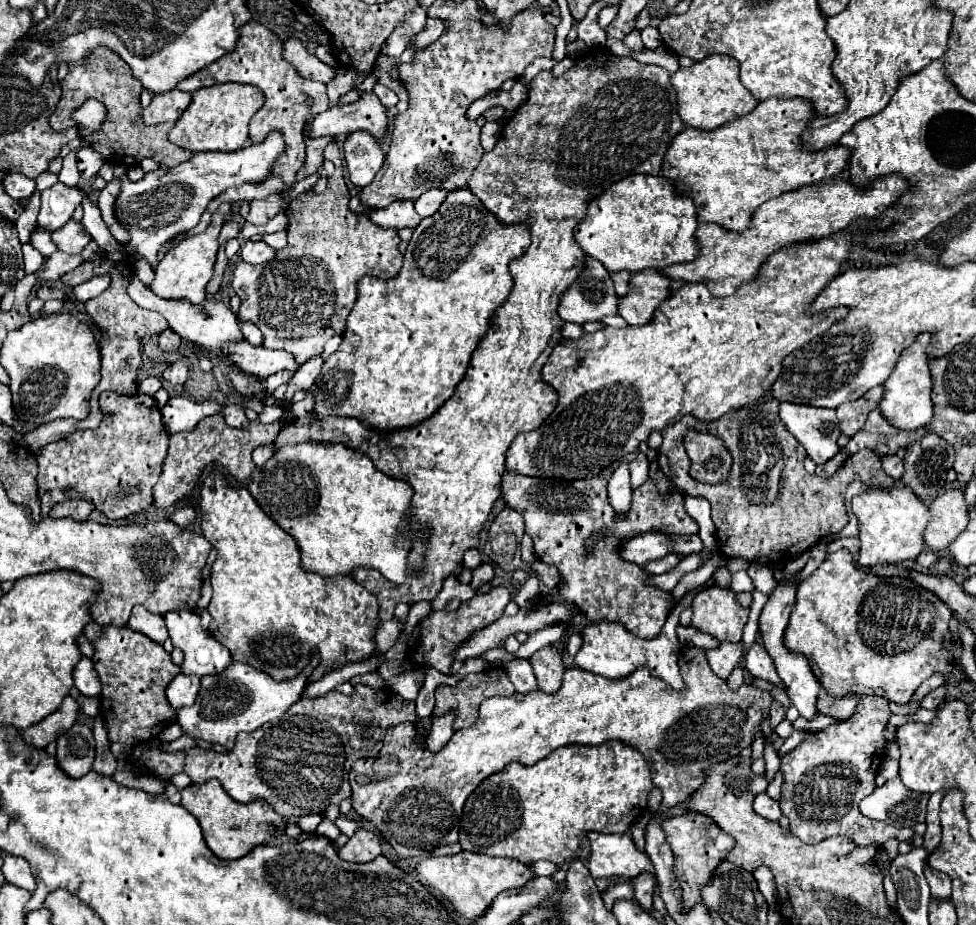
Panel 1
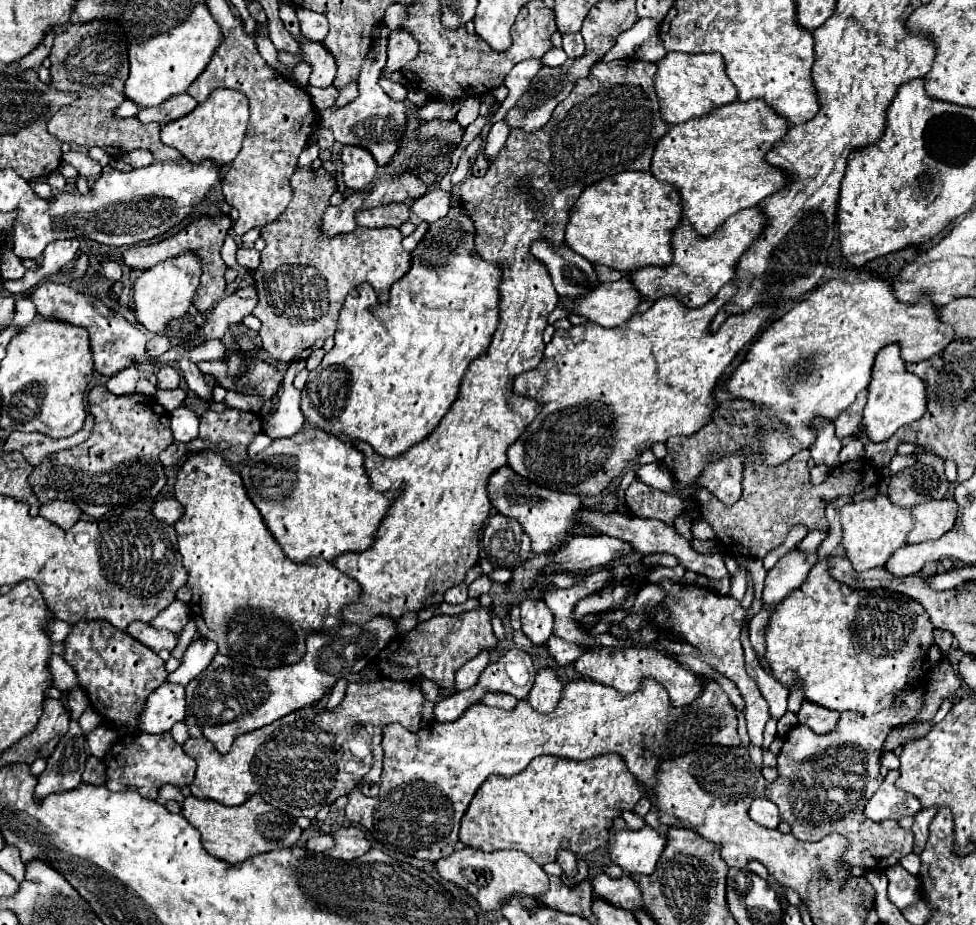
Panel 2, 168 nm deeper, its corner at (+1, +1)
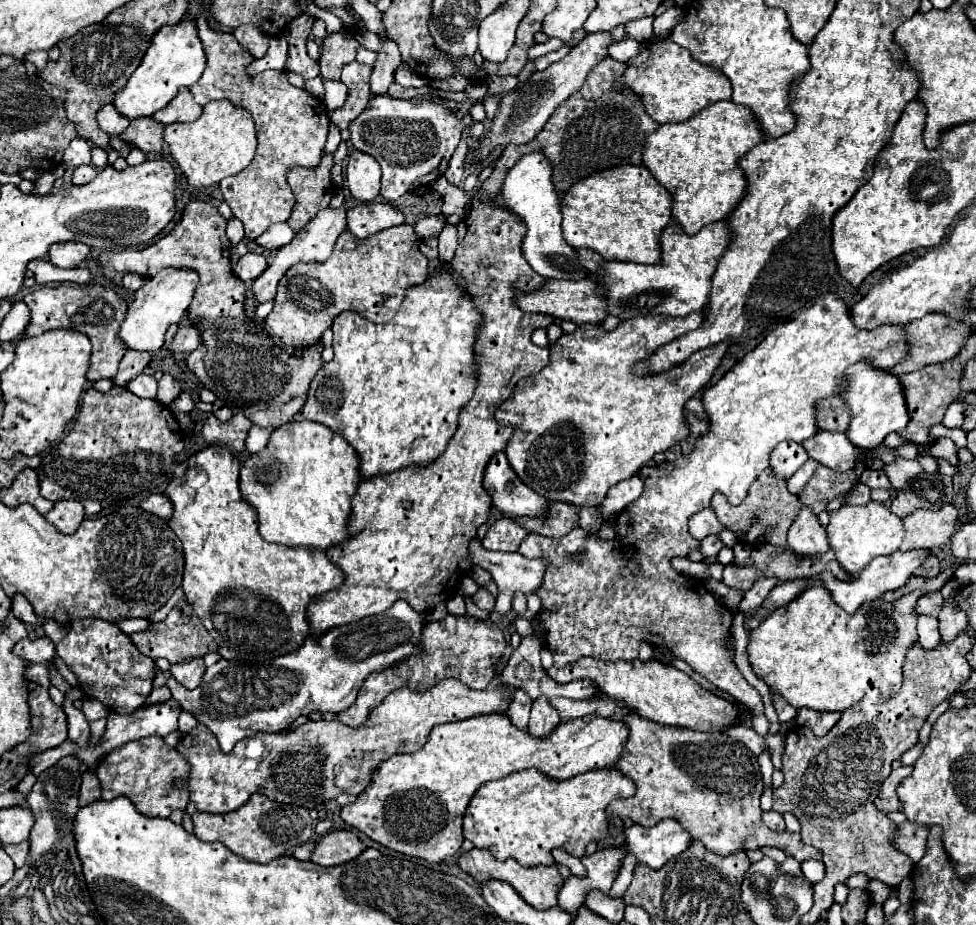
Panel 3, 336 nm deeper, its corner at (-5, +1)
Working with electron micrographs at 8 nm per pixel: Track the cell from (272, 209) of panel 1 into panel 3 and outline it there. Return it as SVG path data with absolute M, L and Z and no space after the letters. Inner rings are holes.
M201 9L197 15L197 27L207 49L207 69L203 71L203 77L191 87L195 101L199 105L207 105L213 99L231 99L235 105L249 109L255 119L259 145L251 165L241 173L223 179L219 187L233 215L245 225L245 237L257 239L273 223L287 221L291 215L295 199L287 185L287 171L293 167L319 165L331 121L323 101L305 89L293 87L285 73L275 73L271 79L247 75L247 67L255 57L243 49L241 43L237 43L233 33L223 33L209 27L205 9ZM241 51L245 51L245 59L239 57Z

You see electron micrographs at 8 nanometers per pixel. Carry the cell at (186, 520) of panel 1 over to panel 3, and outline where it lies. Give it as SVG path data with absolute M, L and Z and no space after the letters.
M151 495L149 499L145 499L141 503L141 509L149 511L161 519L169 519L173 515L173 503L165 495Z

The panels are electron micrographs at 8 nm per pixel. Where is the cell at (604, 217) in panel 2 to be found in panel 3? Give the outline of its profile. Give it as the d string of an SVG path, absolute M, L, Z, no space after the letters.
M621 165L599 171L563 195L563 235L575 247L587 247L607 261L655 265L661 261L661 233L671 221L673 195L643 167Z

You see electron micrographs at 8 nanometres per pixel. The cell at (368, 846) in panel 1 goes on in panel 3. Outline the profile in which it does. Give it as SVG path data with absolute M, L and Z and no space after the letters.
M339 829L339 831L331 831L327 835L323 835L317 841L317 847L311 855L311 861L315 861L317 865L341 865L345 861L351 861L355 857L359 857L365 851L365 845L361 843L361 839L347 831L347 829Z

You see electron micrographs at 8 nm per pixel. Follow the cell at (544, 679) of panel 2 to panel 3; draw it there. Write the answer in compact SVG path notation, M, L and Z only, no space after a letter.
M539 697L533 701L533 709L531 709L531 719L529 719L529 731L537 737L545 737L549 735L557 725L559 725L559 713L555 707L551 707L549 697Z

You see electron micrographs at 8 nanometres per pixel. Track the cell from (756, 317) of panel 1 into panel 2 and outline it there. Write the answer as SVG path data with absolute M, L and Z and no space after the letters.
M729 281L707 305L687 309L675 297L663 297L645 313L633 315L619 327L599 327L583 323L571 329L557 329L551 343L545 347L543 361L537 369L521 373L513 381L513 389L521 397L541 403L539 415L509 447L509 467L521 477L547 481L547 489L573 495L599 495L621 471L635 461L641 451L653 443L665 443L673 435L693 435L709 423L715 403L713 387L735 355L755 339L761 325L775 313L771 305L757 305L743 315L731 315L717 333L709 333L709 323L719 307L737 293L737 285Z

